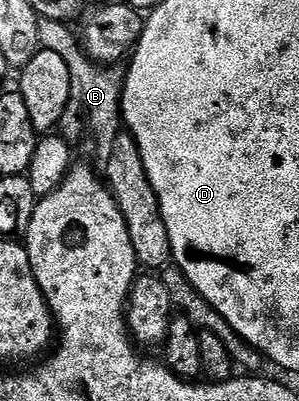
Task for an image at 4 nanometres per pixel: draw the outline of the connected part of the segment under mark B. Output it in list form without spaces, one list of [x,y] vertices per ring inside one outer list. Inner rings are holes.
[[[38,19],[38,45],[48,52],[56,52],[64,64],[68,64],[68,80],[70,81],[70,99],[64,108],[64,116],[60,123],[61,133],[71,143],[77,143],[77,138],[85,137],[94,146],[99,163],[105,164],[111,159],[112,148],[116,136],[123,129],[122,120],[122,83],[126,80],[127,67],[114,66],[105,70],[97,66],[88,55],[82,51],[76,35],[65,22]]]

